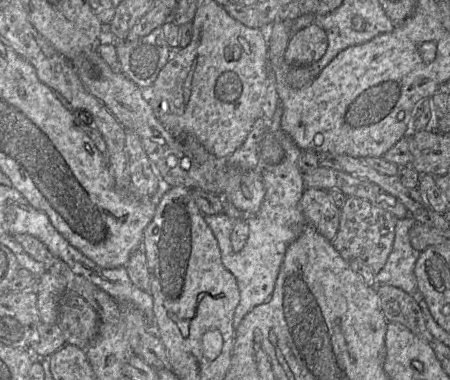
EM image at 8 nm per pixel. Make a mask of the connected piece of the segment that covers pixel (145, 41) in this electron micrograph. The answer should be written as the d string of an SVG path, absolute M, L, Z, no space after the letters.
M162 26L134 41L115 42L121 72L140 88L150 88L171 57Z

